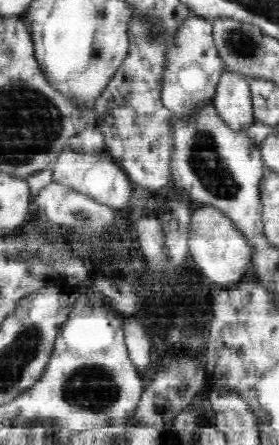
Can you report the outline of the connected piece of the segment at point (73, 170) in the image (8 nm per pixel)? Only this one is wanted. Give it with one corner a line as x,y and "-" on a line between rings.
65,150
56,158
51,177
52,182
58,181
63,186
90,195
91,198
116,210
125,210
129,206
135,185
111,157
105,154
76,153
73,150

